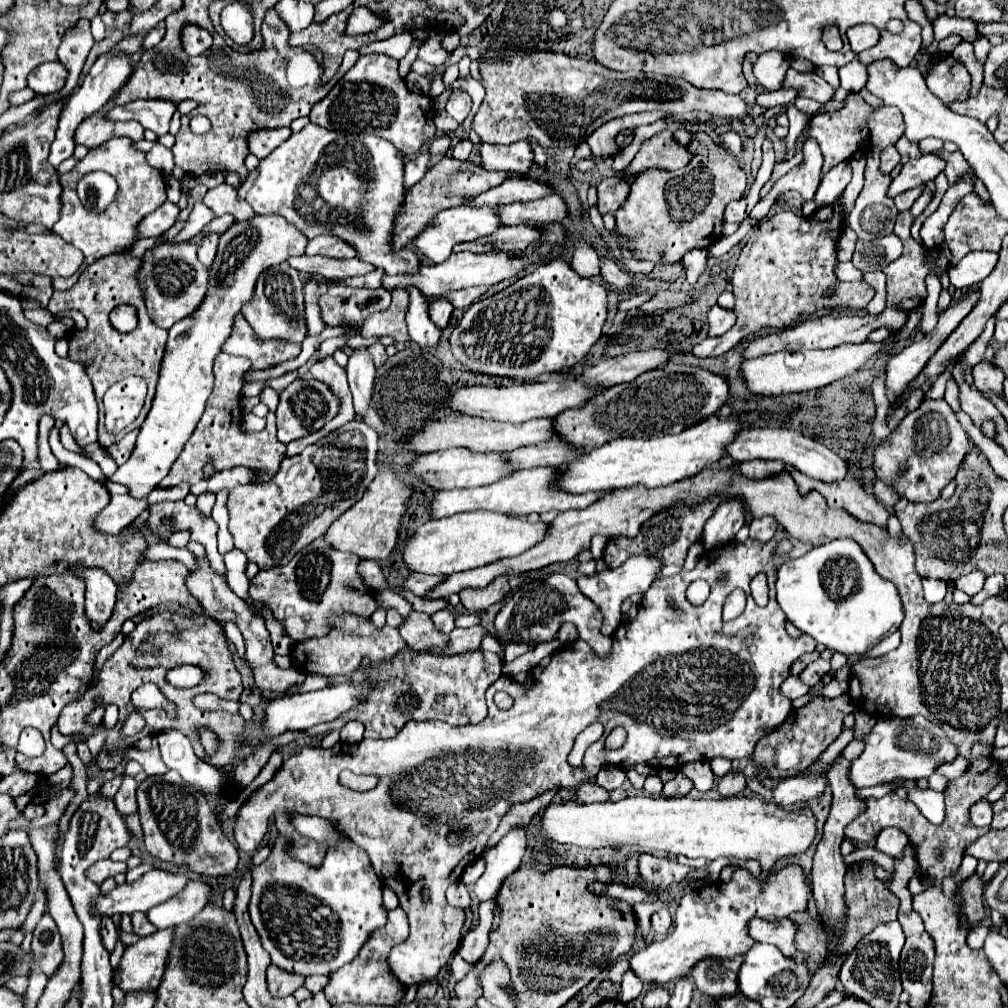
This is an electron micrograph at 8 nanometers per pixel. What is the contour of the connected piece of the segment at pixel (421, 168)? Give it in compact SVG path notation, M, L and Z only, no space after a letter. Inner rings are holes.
M429 152L415 156L409 164L405 164L405 190L415 186L427 172L427 162L429 162Z

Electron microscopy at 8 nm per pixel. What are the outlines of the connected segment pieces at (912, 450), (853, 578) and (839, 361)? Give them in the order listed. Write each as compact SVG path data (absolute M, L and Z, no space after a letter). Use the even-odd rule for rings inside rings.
M927 398L927 400L923 400L923 404L915 412L909 412L903 418L899 428L891 434L889 442L883 442L881 446L875 448L875 452L873 452L875 464L873 466L875 466L877 478L893 484L897 494L909 498L911 502L931 502L931 500L937 500L941 496L941 490L949 482L953 482L953 478L957 474L957 468L959 468L963 456L967 454L967 448L969 448L969 438L963 432L961 424L957 422L955 412L951 410L951 406L945 400L931 400L931 398ZM899 464L907 464L909 466L905 474L899 474Z
M835 538L823 546L811 548L805 556L797 558L795 562L781 564L777 568L775 590L777 602L791 624L795 624L803 634L815 638L825 648L841 652L845 656L867 654L885 636L895 632L903 622L903 604L899 590L893 582L881 578L875 572L871 560L865 556L861 546L853 538Z
M861 342L861 344L845 344L831 350L781 350L775 354L765 354L753 360L745 360L741 364L741 376L747 384L747 390L751 394L759 396L777 396L787 392L803 392L803 390L815 390L821 386L827 386L841 376L849 376L851 372L859 370L875 352L879 352L881 344L877 342Z

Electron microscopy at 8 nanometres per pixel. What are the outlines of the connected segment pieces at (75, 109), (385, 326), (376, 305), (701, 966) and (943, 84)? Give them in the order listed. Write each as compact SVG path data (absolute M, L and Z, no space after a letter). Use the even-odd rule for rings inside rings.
M123 54L123 56L101 56L97 58L97 62L91 66L89 74L85 76L85 80L79 84L79 88L69 96L61 116L59 116L59 126L57 126L57 134L55 134L55 140L51 144L51 154L49 154L49 162L57 168L63 160L67 160L71 154L73 154L73 148L75 148L75 130L77 126L91 114L95 114L97 110L101 110L101 106L105 106L105 102L111 98L111 94L115 94L115 90L125 82L125 78L129 76L131 68L127 66L129 64L129 54Z
M395 289L391 306L381 314L373 314L373 318L369 318L361 328L361 336L365 338L391 336L395 338L395 342L409 342L405 324L407 308L409 308L409 292L406 289Z
M329 286L327 292L319 296L321 320L325 326L349 326L361 328L363 322L373 314L381 312L389 306L391 294L384 288L367 290L367 288L351 288L351 286Z
M743 956L733 958L703 958L691 970L691 978L695 986L711 996L711 998L725 998L737 992L737 970L741 968Z
M947 56L929 72L927 88L945 104L965 102L971 90L971 76L961 62L957 62L953 56Z

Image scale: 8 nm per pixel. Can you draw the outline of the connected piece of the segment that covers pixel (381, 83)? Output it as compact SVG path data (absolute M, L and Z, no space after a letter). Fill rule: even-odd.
M367 54L367 56L359 56L355 66L331 88L331 92L317 102L317 106L313 106L309 120L317 126L323 126L327 130L333 132L357 132L357 134L377 134L385 140L389 140L391 144L395 144L395 148L407 156L407 154L417 154L421 150L421 146L425 142L429 142L437 130L435 130L435 118L437 108L435 102L429 96L423 94L413 94L409 92L409 88L405 86L405 80L399 78L397 74L397 60L383 56L383 54Z

